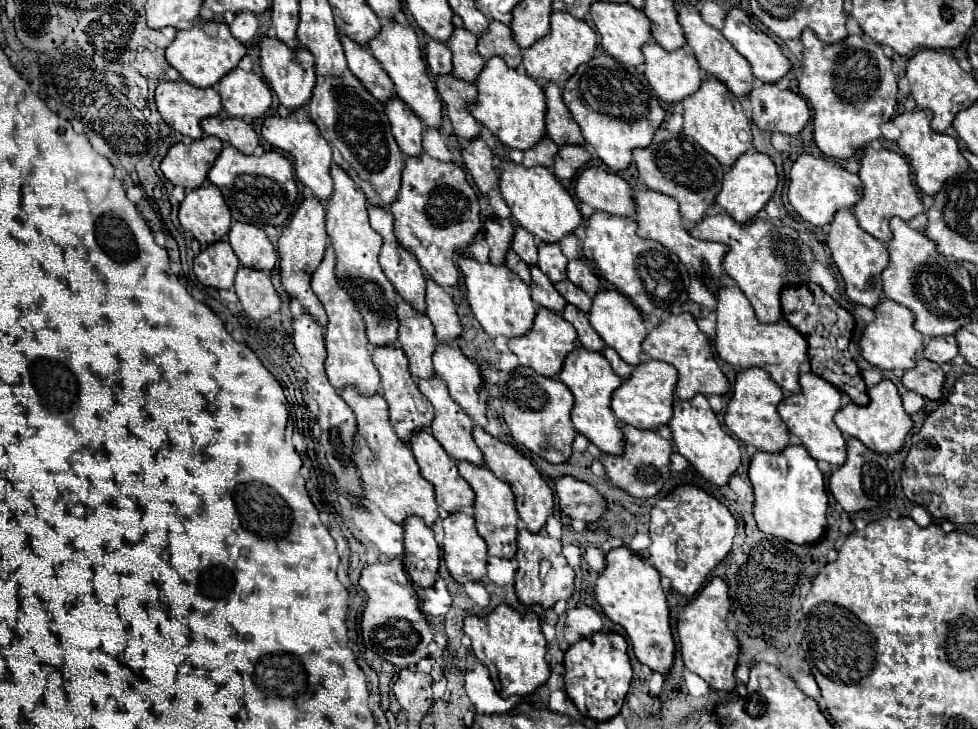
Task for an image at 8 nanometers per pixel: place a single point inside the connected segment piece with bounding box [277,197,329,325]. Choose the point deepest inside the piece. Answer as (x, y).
(302, 244)

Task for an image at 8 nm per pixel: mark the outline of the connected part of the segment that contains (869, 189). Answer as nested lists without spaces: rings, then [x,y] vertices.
[[[873,147],[863,149],[859,165],[861,165],[859,179],[863,181],[863,197],[853,207],[853,215],[859,221],[859,227],[863,231],[877,237],[879,241],[889,241],[891,239],[891,229],[889,229],[891,217],[901,217],[903,221],[909,221],[911,217],[923,213],[919,193],[913,185],[911,169],[899,153],[893,153],[887,149],[875,151]]]

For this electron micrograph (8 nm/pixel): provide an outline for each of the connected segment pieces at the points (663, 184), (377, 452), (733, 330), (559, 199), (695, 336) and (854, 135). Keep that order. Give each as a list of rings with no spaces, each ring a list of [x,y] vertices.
[[[657,129],[655,139],[649,147],[633,149],[633,161],[639,169],[641,181],[649,189],[673,197],[679,203],[681,217],[689,223],[697,223],[705,215],[705,209],[715,201],[715,195],[721,191],[723,167],[715,157],[711,157],[697,141],[687,137],[685,133]]]
[[[347,385],[343,387],[341,397],[357,417],[357,435],[351,451],[353,465],[359,473],[365,499],[375,501],[381,507],[381,511],[395,523],[403,523],[407,515],[417,515],[427,525],[433,525],[437,521],[437,503],[433,485],[421,477],[409,445],[403,443],[393,431],[383,395],[381,393],[363,395],[357,389],[353,389],[353,385]]]
[[[735,285],[723,287],[717,293],[715,315],[717,315],[715,349],[723,361],[727,361],[739,369],[761,367],[787,393],[797,393],[801,389],[797,377],[799,377],[799,365],[807,359],[807,341],[797,329],[793,329],[785,321],[761,323],[755,317],[743,291]]]
[[[501,163],[499,165],[499,191],[507,201],[511,215],[519,221],[523,229],[535,235],[539,241],[555,243],[561,241],[567,233],[573,233],[581,225],[581,213],[571,199],[571,195],[563,189],[559,179],[549,173],[545,167],[523,167],[517,163]]]
[[[689,313],[681,315],[671,315],[669,319],[661,321],[643,341],[643,351],[651,355],[653,359],[661,359],[669,365],[673,365],[679,373],[677,385],[675,385],[675,395],[679,399],[691,399],[695,393],[703,395],[723,395],[729,391],[729,381],[721,373],[719,365],[713,359],[711,343],[707,335],[703,335],[695,323],[695,319]]]
[[[805,29],[801,35],[803,49],[803,71],[799,77],[799,93],[807,99],[813,109],[813,139],[823,155],[833,159],[847,159],[857,149],[869,145],[873,139],[881,137],[879,125],[893,119],[895,113],[895,95],[897,95],[897,77],[893,73],[893,63],[885,57],[879,43],[869,43],[859,35],[847,35],[839,43],[823,43],[811,29]]]

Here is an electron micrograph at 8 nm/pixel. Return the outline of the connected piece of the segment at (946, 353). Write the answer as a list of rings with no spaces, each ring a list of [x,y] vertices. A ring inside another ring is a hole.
[[[953,335],[945,337],[927,337],[923,345],[923,357],[935,363],[949,363],[959,353],[957,341]]]

